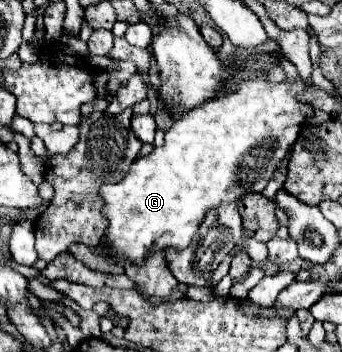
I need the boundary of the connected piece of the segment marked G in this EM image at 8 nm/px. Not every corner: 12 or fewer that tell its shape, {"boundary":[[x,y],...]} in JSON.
{"boundary":[[267,74],[105,184],[107,256],[191,244],[261,192],[313,108]]}

